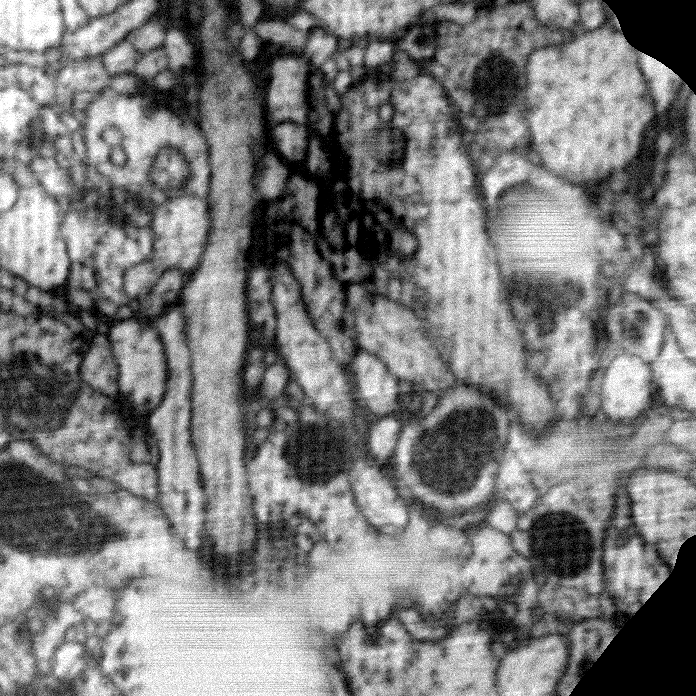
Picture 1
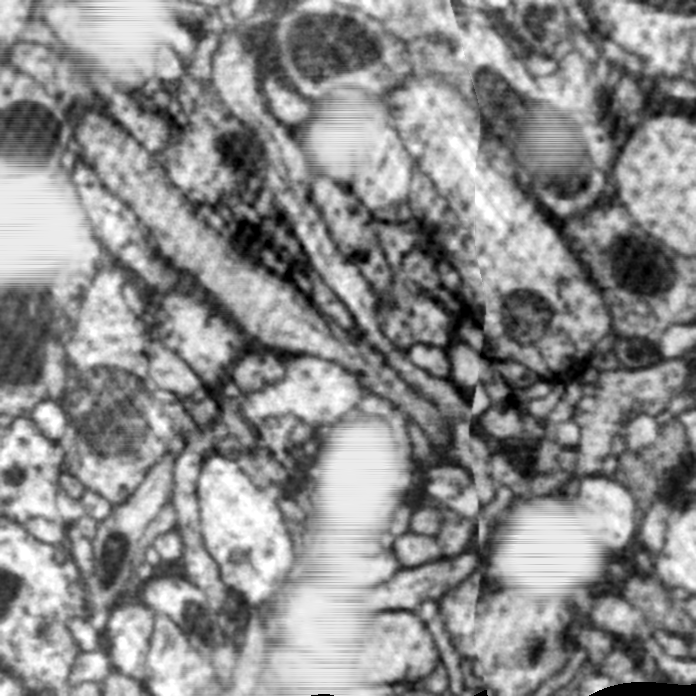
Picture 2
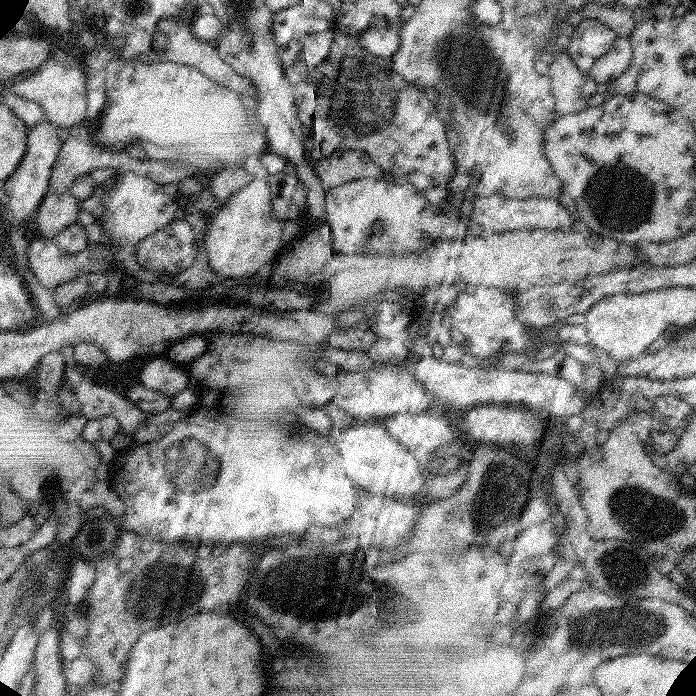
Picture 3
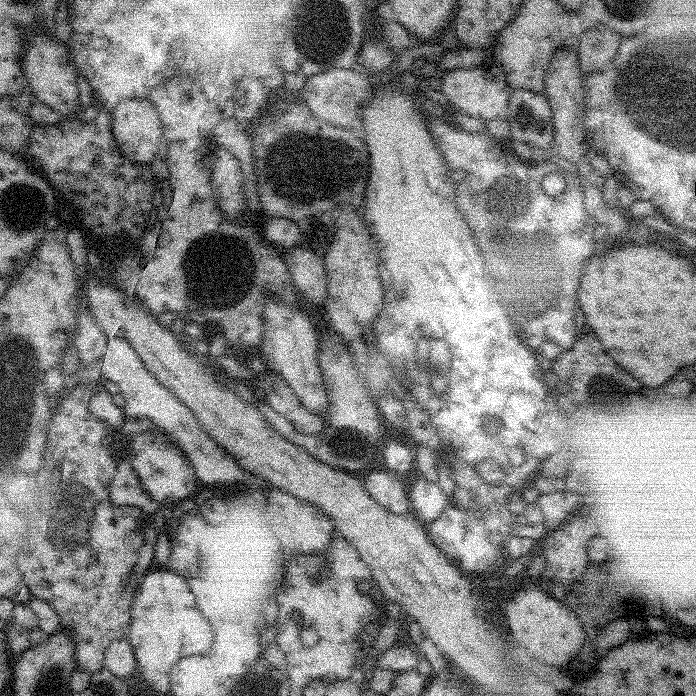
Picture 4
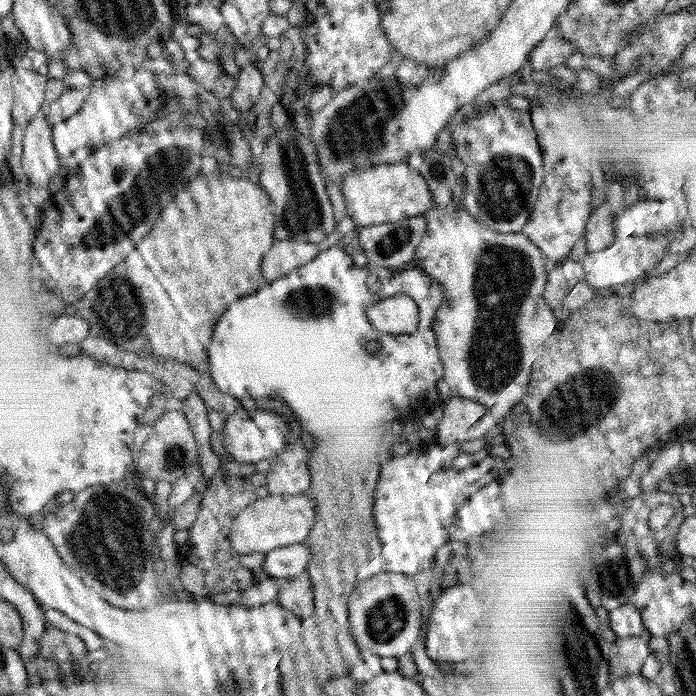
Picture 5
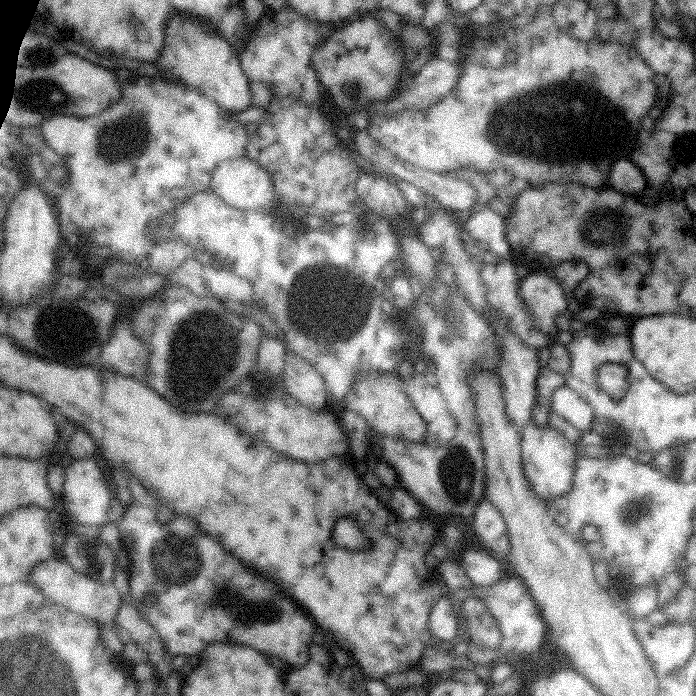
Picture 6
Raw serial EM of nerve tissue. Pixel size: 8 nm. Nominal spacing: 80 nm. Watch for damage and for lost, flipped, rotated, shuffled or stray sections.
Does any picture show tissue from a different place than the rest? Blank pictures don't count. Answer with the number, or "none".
5

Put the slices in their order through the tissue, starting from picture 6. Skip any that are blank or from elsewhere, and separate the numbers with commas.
6, 4, 1, 2, 3

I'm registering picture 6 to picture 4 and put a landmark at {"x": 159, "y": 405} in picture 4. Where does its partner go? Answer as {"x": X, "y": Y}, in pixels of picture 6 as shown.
{"x": 473, "y": 285}

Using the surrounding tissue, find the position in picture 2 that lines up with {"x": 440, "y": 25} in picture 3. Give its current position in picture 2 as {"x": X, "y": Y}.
{"x": 0, "y": 384}

